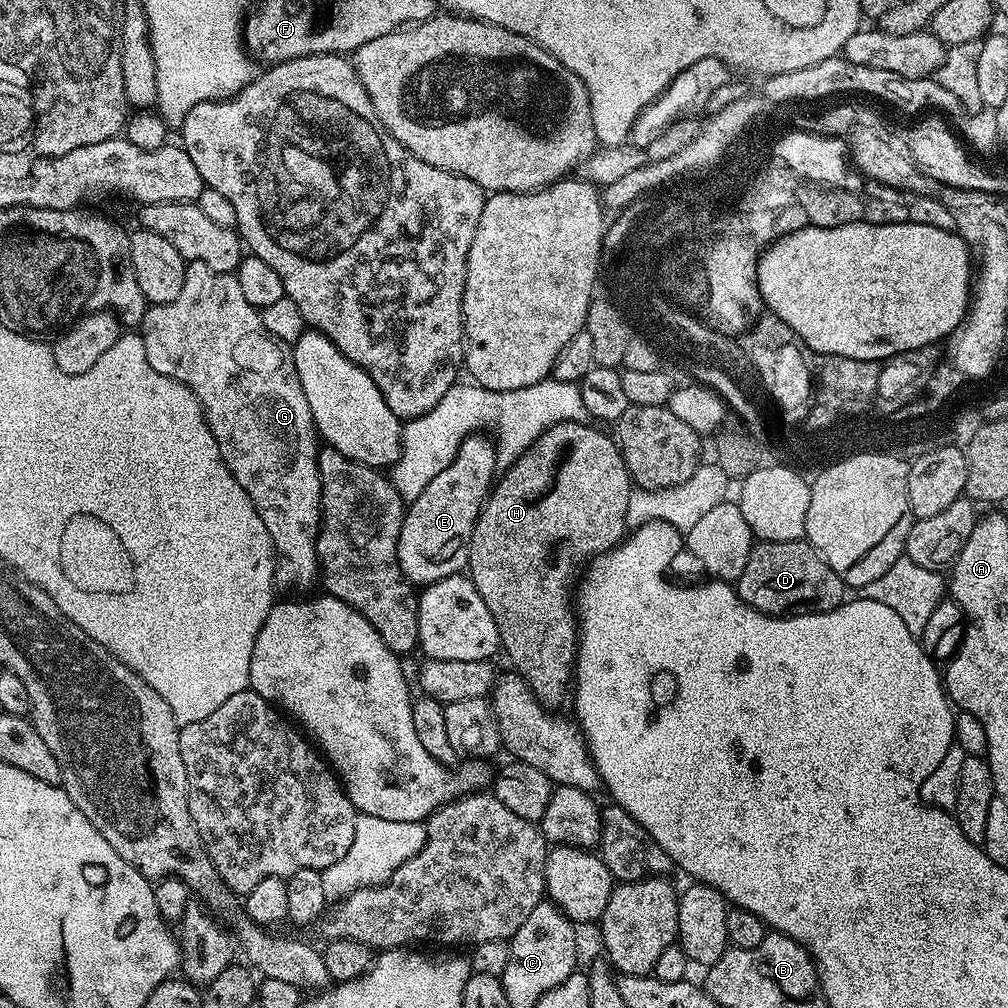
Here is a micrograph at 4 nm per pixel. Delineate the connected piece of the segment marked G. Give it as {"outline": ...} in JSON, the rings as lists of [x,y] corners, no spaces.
{"outline":[[[197,260],[191,261],[185,267],[182,291],[178,294],[178,298],[174,298],[174,302],[153,304],[146,310],[142,335],[146,346],[146,358],[150,362],[150,366],[154,366],[154,370],[158,370],[158,374],[166,374],[170,379],[177,380],[179,384],[185,384],[198,398],[206,422],[218,442],[220,453],[230,474],[234,474],[238,486],[242,486],[242,490],[246,490],[246,494],[250,494],[250,498],[258,510],[258,518],[262,518],[262,522],[266,522],[266,530],[270,530],[270,538],[276,547],[275,587],[277,589],[285,588],[288,592],[296,592],[292,594],[304,594],[300,592],[306,591],[312,583],[317,583],[320,575],[320,559],[316,553],[316,536],[320,532],[320,471],[316,461],[318,455],[316,423],[310,414],[310,405],[306,403],[306,394],[302,394],[302,382],[298,382],[298,370],[294,366],[291,347],[275,337],[263,325],[261,313],[254,306],[250,306],[250,302],[246,302],[246,297],[242,294],[242,286],[238,286],[238,278],[235,274],[215,272],[210,270],[210,266]]]}

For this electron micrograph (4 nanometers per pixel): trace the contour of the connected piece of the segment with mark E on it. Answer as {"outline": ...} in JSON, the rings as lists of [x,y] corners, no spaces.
{"outline":[[[488,434],[466,436],[458,446],[454,462],[450,462],[450,466],[437,474],[426,490],[405,507],[402,530],[398,534],[398,562],[402,574],[412,585],[427,586],[467,569],[472,525],[488,499],[496,471],[493,437]]]}

